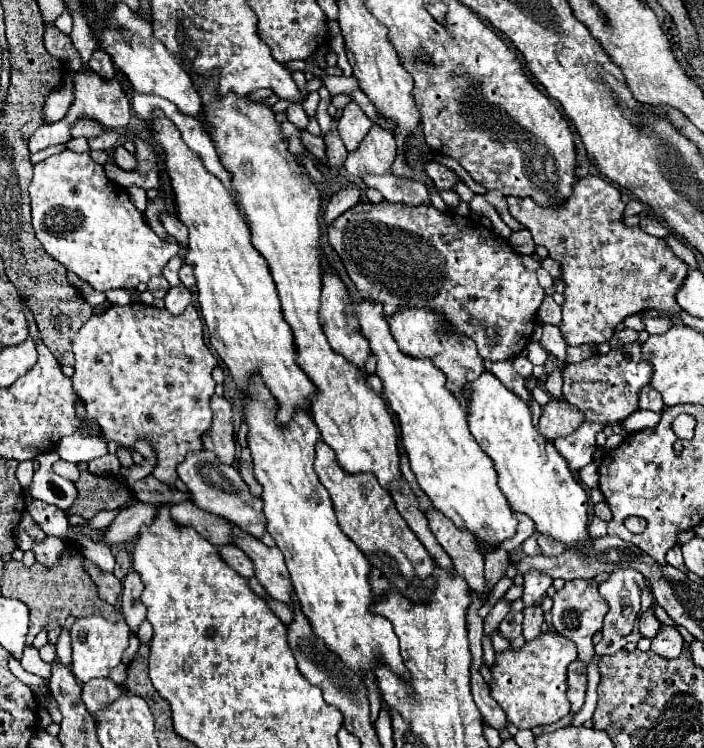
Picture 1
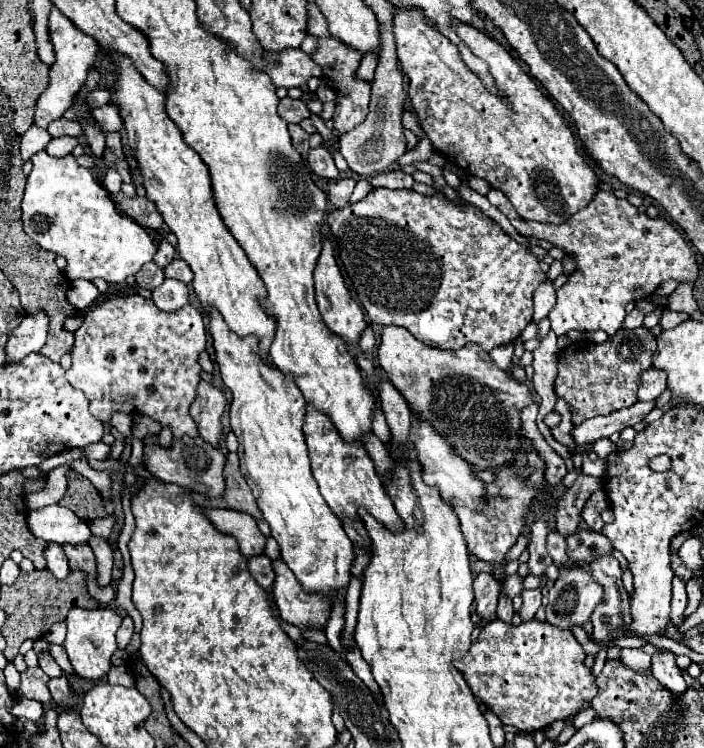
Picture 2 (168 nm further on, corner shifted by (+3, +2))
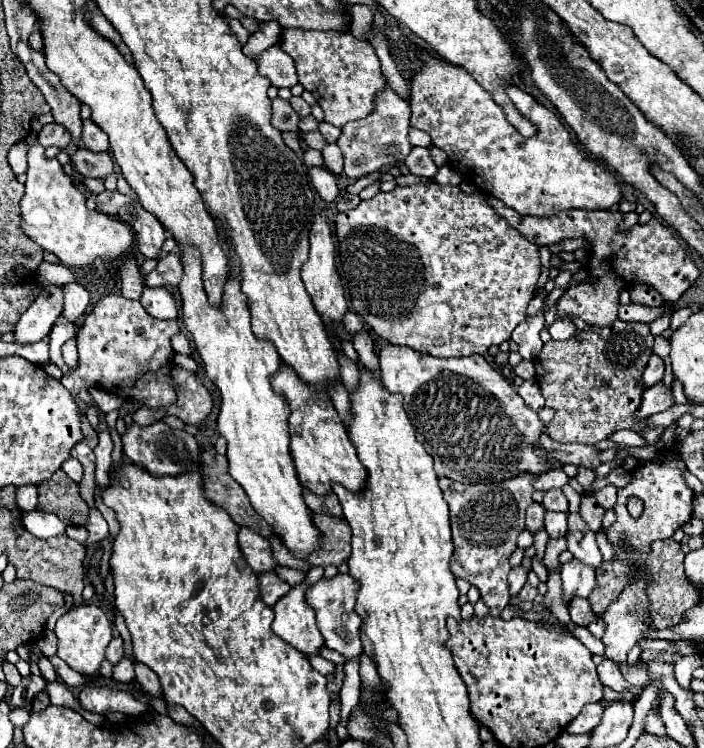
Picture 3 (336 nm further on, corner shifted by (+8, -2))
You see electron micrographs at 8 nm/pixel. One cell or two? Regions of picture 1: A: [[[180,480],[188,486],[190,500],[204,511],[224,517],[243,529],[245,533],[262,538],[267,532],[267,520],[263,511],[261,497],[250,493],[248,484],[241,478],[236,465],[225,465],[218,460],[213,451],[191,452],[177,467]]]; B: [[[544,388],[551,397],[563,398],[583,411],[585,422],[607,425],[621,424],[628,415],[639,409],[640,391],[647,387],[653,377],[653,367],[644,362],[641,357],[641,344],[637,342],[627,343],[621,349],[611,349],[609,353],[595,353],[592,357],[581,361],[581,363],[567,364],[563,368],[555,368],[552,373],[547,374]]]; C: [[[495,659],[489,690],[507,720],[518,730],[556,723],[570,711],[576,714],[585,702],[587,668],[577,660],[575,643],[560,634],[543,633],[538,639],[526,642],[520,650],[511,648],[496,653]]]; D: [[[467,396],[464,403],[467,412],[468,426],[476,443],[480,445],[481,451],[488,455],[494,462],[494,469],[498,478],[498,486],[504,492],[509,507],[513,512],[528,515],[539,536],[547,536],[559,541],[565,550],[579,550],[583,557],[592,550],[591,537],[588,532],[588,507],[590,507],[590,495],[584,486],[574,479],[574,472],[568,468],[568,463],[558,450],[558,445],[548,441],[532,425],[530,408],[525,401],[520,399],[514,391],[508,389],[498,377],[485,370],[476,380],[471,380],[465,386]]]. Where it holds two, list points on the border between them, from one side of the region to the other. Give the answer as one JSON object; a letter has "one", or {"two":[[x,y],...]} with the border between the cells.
{"A":"one","B":{"two":[[562,369],[561,393],[563,397]]},"C":{"two":[[576,660],[566,670],[565,695],[571,710]]},"D":"one"}

